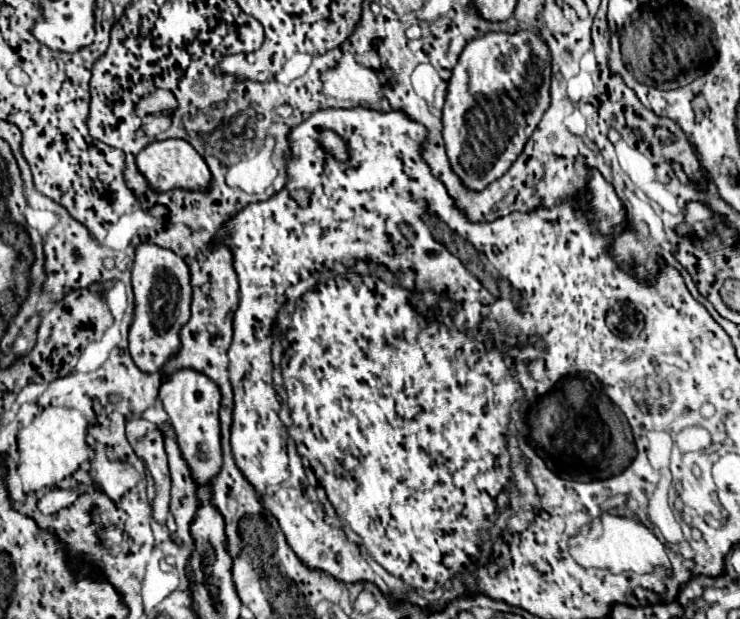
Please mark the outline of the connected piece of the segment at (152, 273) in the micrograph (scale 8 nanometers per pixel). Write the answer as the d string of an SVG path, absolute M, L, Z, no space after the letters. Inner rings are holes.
M142 242L136 248L136 260L132 268L134 286L134 322L130 326L130 354L142 372L158 372L164 362L180 350L178 332L190 318L192 286L190 270L186 262L174 252L156 244Z

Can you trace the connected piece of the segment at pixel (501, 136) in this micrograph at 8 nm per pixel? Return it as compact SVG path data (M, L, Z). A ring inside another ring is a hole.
M520 28L518 32L488 32L466 44L448 84L442 124L446 152L452 170L472 190L484 190L490 182L500 178L524 150L528 138L540 124L550 106L550 78L552 56L540 32Z

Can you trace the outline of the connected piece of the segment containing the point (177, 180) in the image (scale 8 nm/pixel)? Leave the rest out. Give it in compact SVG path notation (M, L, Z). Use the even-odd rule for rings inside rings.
M162 140L152 142L136 156L136 166L140 174L148 180L150 188L158 194L168 192L172 188L186 188L186 190L206 190L210 184L210 170L204 158L184 140Z

